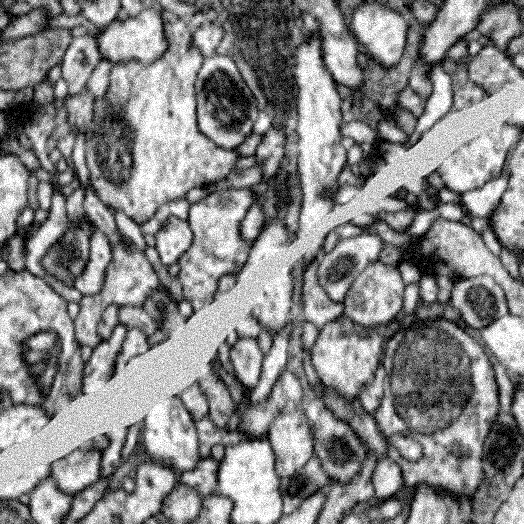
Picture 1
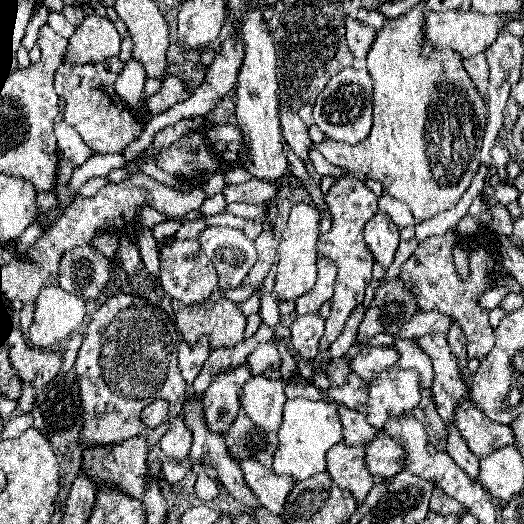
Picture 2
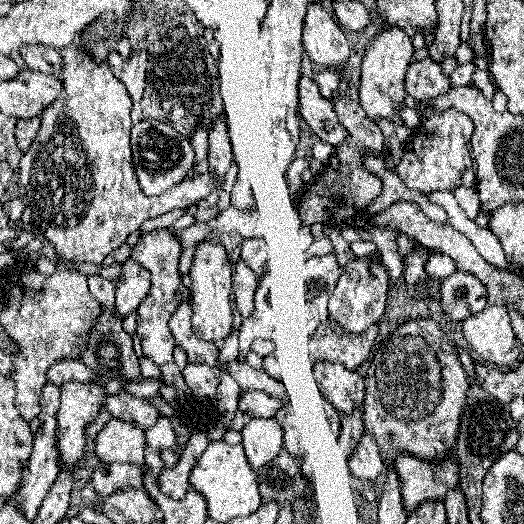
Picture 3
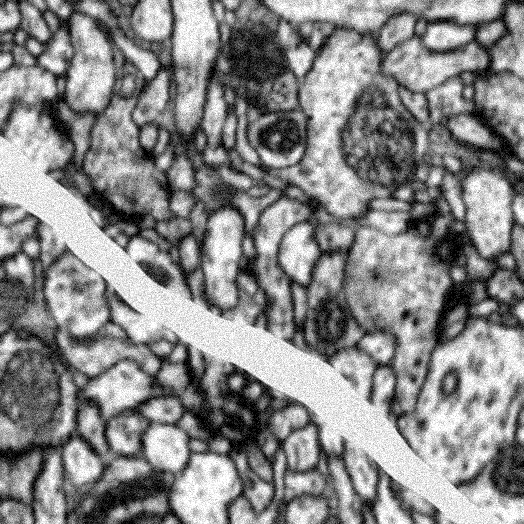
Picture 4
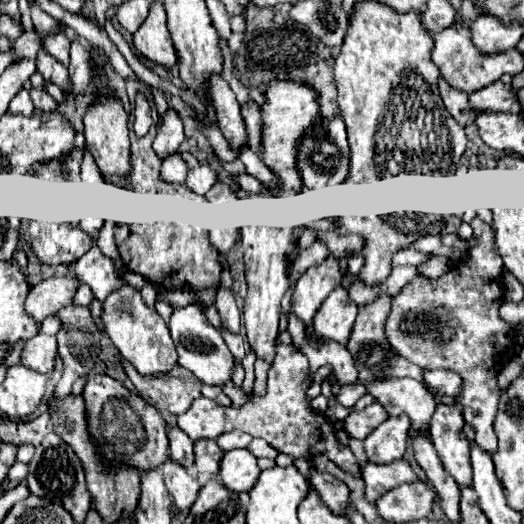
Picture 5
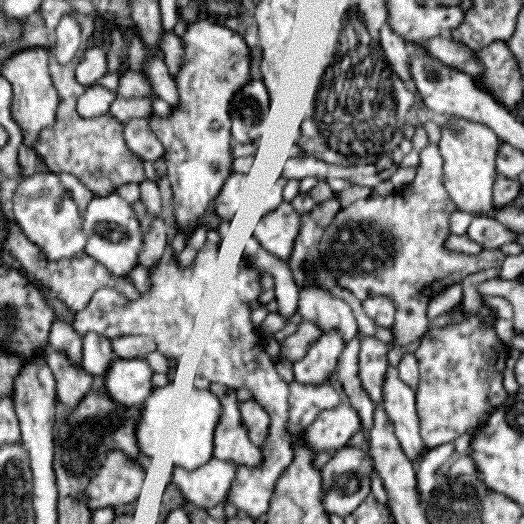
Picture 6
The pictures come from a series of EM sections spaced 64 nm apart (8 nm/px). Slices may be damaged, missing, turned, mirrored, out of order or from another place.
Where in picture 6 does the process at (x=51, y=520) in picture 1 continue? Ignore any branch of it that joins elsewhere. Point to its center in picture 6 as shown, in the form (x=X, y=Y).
(x=399, y=401)

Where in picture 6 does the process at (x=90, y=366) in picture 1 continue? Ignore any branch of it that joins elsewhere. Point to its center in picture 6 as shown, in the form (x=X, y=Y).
(x=315, y=306)

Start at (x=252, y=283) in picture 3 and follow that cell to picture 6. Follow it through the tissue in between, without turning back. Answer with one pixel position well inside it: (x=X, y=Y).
(x=150, y=196)

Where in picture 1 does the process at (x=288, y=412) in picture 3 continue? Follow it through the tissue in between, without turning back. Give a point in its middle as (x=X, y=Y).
(x=340, y=454)

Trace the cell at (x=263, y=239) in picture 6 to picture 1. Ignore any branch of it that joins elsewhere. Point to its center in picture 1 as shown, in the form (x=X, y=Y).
(x=176, y=237)

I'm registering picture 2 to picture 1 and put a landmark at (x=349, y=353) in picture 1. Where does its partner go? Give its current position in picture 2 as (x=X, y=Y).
(x=209, y=329)

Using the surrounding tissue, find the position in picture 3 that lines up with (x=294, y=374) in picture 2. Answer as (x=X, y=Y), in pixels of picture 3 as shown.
(x=223, y=420)

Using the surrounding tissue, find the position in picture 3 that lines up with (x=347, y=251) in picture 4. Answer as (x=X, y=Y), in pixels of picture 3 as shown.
(x=92, y=290)

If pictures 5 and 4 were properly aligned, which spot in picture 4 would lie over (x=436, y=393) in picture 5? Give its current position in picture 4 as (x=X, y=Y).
(x=377, y=360)

